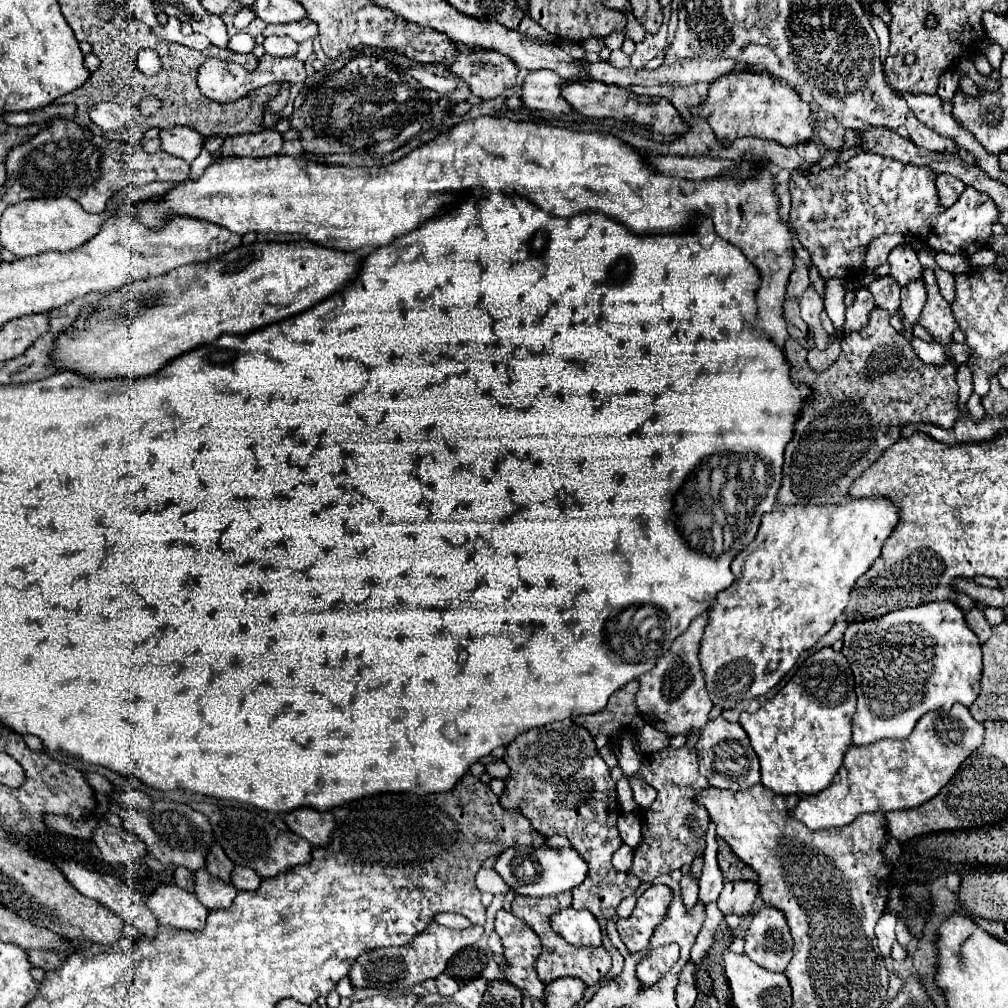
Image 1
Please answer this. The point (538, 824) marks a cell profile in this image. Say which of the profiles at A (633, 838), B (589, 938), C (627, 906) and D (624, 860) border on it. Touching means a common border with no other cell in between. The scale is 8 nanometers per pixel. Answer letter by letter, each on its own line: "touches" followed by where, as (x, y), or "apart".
A: touches (617, 828)
B: touches (584, 910)
C: touches (627, 897)
D: touches (613, 865)

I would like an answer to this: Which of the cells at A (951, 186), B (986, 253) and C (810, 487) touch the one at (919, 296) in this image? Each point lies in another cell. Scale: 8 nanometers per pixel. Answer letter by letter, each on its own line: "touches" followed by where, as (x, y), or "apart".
A: apart
B: apart
C: touches (905, 339)

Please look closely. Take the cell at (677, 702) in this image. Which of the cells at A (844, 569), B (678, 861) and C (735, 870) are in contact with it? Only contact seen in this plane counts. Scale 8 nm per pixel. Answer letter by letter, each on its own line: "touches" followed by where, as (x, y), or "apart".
A: touches (699, 660)
B: touches (692, 728)
C: apart

